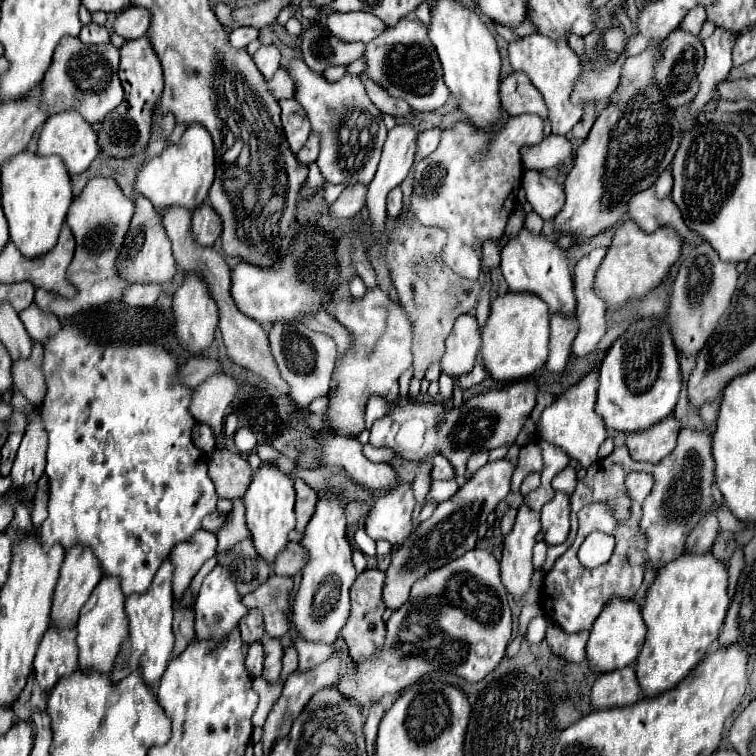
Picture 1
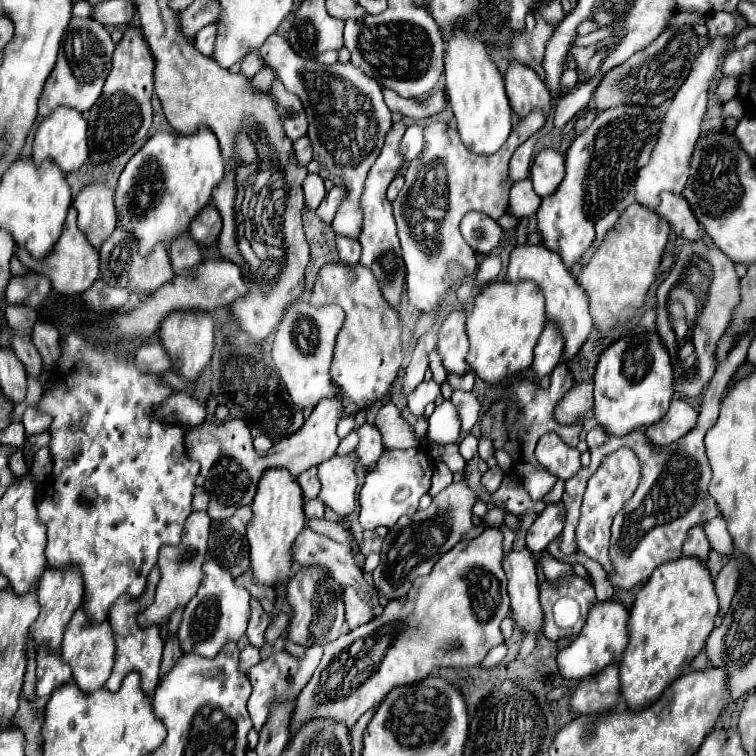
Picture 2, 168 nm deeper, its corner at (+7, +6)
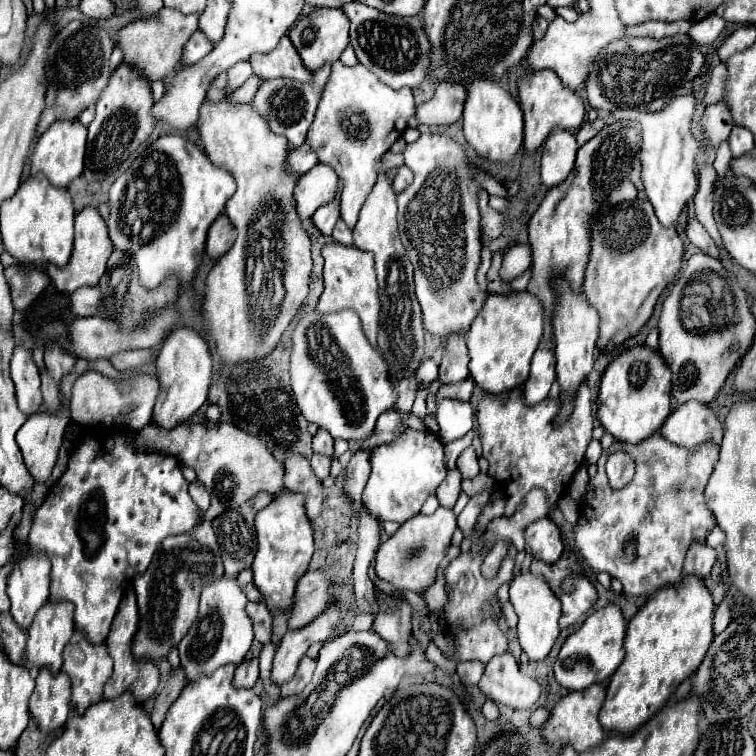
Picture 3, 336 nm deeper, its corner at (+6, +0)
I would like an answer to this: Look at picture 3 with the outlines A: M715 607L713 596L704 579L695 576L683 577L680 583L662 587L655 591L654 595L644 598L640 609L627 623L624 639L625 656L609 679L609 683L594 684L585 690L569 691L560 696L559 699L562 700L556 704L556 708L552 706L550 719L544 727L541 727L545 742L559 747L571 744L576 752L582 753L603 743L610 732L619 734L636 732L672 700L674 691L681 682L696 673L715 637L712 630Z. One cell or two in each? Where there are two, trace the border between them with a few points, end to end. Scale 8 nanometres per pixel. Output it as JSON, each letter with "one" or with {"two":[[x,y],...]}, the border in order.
{"A":{"two":[[606,684],[605,697],[598,712],[598,720],[601,726],[609,732]]}}

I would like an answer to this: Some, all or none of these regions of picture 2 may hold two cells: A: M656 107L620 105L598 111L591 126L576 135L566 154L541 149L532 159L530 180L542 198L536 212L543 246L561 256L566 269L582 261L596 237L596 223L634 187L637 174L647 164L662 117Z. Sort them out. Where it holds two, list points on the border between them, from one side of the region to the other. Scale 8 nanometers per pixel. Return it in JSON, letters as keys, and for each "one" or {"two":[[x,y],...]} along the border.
{"A":{"two":[[565,154],[565,172],[562,180],[549,195],[545,195],[542,198]]}}

